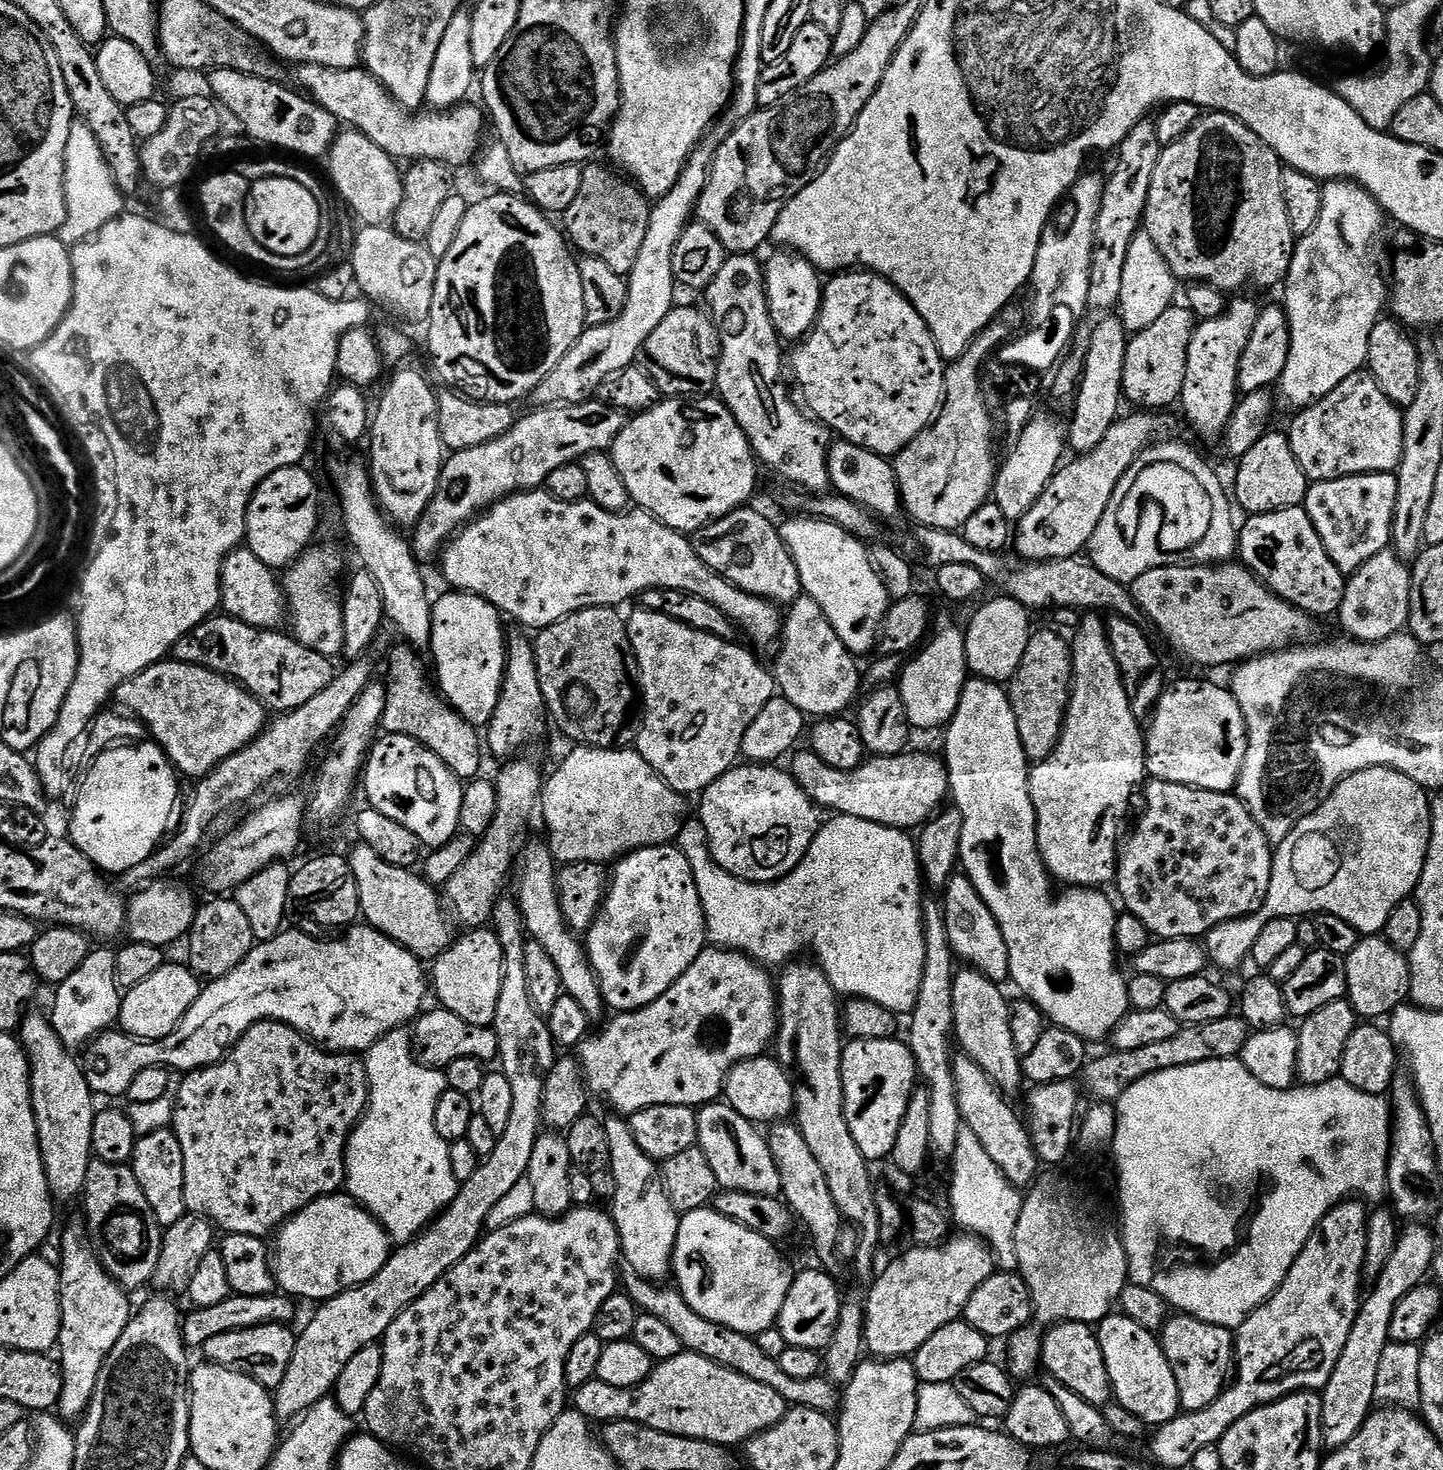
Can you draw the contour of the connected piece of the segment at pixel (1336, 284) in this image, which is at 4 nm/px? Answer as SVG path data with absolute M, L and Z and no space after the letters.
M1330 180L1323 185L1320 193L1321 210L1318 214L1318 220L1314 222L1314 228L1306 235L1299 237L1295 241L1292 250L1292 261L1288 267L1288 275L1282 281L1282 289L1284 288L1284 300L1282 299L1282 307L1284 313L1288 316L1288 325L1290 326L1290 356L1286 358L1286 370L1282 370L1278 391L1284 395L1284 400L1288 404L1293 404L1293 409L1303 410L1308 405L1313 404L1315 400L1326 398L1326 394L1330 394L1330 390L1334 390L1334 386L1338 386L1338 382L1342 382L1342 378L1350 378L1350 374L1361 371L1368 363L1368 347L1370 346L1370 330L1374 330L1374 326L1382 319L1383 310L1386 308L1386 288L1380 284L1375 284L1372 280L1364 280L1364 267L1368 264L1368 247L1376 240L1376 235L1380 232L1380 227L1386 221L1386 213L1381 208L1380 203L1374 199L1366 189L1360 184L1350 180Z

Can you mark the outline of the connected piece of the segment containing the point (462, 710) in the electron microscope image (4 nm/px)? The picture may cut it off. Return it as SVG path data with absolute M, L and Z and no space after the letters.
M448 590L448 593L432 605L432 643L430 653L436 663L434 680L444 700L451 705L466 723L475 726L486 726L490 718L494 718L494 706L498 706L498 698L504 681L504 658L506 655L506 631L502 614L493 604L480 596L459 590Z

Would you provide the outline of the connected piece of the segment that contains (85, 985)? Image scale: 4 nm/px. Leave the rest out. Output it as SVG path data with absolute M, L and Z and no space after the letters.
M97 947L89 952L86 962L82 962L82 966L78 966L78 970L74 970L74 974L70 974L70 978L55 989L56 1005L50 1011L50 1016L56 1022L72 1020L73 1045L87 1045L100 1033L109 1031L120 1019L122 990L116 984L115 961L116 954L111 947Z

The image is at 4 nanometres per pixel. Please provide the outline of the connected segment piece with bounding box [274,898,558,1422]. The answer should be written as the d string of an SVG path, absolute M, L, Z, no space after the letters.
M497 899L492 910L491 931L502 942L504 973L502 990L498 993L495 1030L500 1054L499 1071L503 1072L514 1099L510 1102L510 1119L506 1130L496 1138L496 1145L489 1156L483 1157L474 1170L474 1175L465 1184L459 1185L456 1197L448 1207L424 1229L420 1235L399 1245L389 1256L386 1266L357 1288L346 1290L334 1298L323 1301L320 1308L308 1320L304 1329L299 1329L294 1346L294 1358L286 1369L286 1378L274 1389L277 1421L295 1421L309 1412L320 1400L335 1389L346 1362L354 1358L366 1346L383 1341L386 1330L434 1282L438 1282L466 1254L480 1243L494 1206L526 1179L530 1170L530 1157L542 1131L542 1090L546 1078L558 1059L558 1049L552 1040L547 1019L530 1002L530 986L526 986L526 933L524 919L515 899Z

